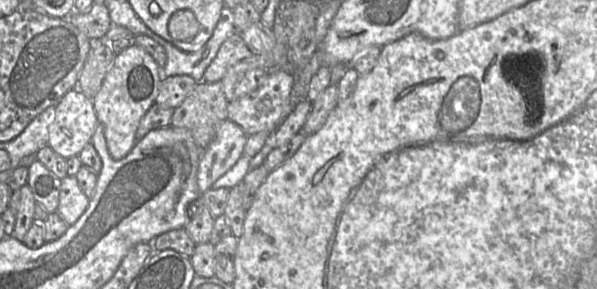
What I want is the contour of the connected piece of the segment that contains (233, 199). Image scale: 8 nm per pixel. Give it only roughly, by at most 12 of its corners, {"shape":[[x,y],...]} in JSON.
{"shape":[[261,166],[230,189],[223,216],[242,234],[253,196],[271,171]]}

